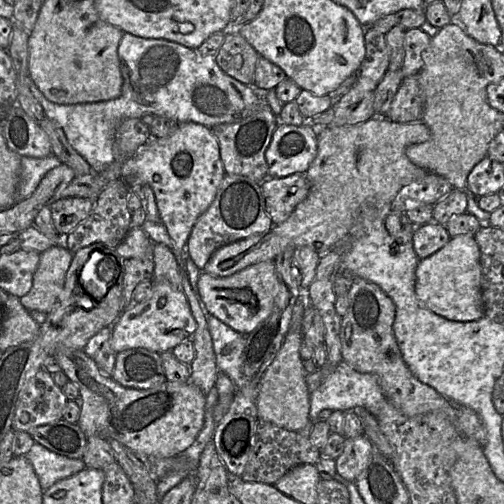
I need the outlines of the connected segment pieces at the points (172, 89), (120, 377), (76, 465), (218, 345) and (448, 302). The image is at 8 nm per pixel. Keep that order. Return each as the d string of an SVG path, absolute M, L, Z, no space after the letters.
M124 33L118 46L118 57L123 77L118 98L81 104L56 104L49 101L29 75L28 87L44 109L45 116L55 122L65 133L70 145L88 162L92 173L98 173L116 160L115 132L118 124L127 118L141 119L144 115L165 116L179 124L193 122L214 128L220 124L235 123L252 114L260 96L255 87L247 86L224 73L215 57L203 56L197 50L166 39L150 39Z
M129 349L116 354L114 381L126 388L151 389L166 381L161 353Z
M38 442L33 444L25 457L32 464L43 491L86 468L83 459L72 459L57 454Z
M208 313L206 321L216 354L217 369L225 373L237 389L243 384L243 352L246 336Z
M458 235L440 250L419 261L416 269L415 293L429 310L448 320L469 322L485 316L482 299L480 249L475 235Z

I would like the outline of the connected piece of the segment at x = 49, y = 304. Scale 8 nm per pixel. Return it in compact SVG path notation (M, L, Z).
M53 246L40 253L40 260L33 277L31 290L20 298L22 305L30 311L50 313L64 289L66 273L74 253L65 246Z

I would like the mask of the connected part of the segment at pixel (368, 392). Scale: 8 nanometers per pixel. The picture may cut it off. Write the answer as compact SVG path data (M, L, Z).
M342 361L322 379L320 386L310 391L310 420L318 422L322 410L345 411L355 407L364 407L376 417L387 403L374 374L358 372Z

